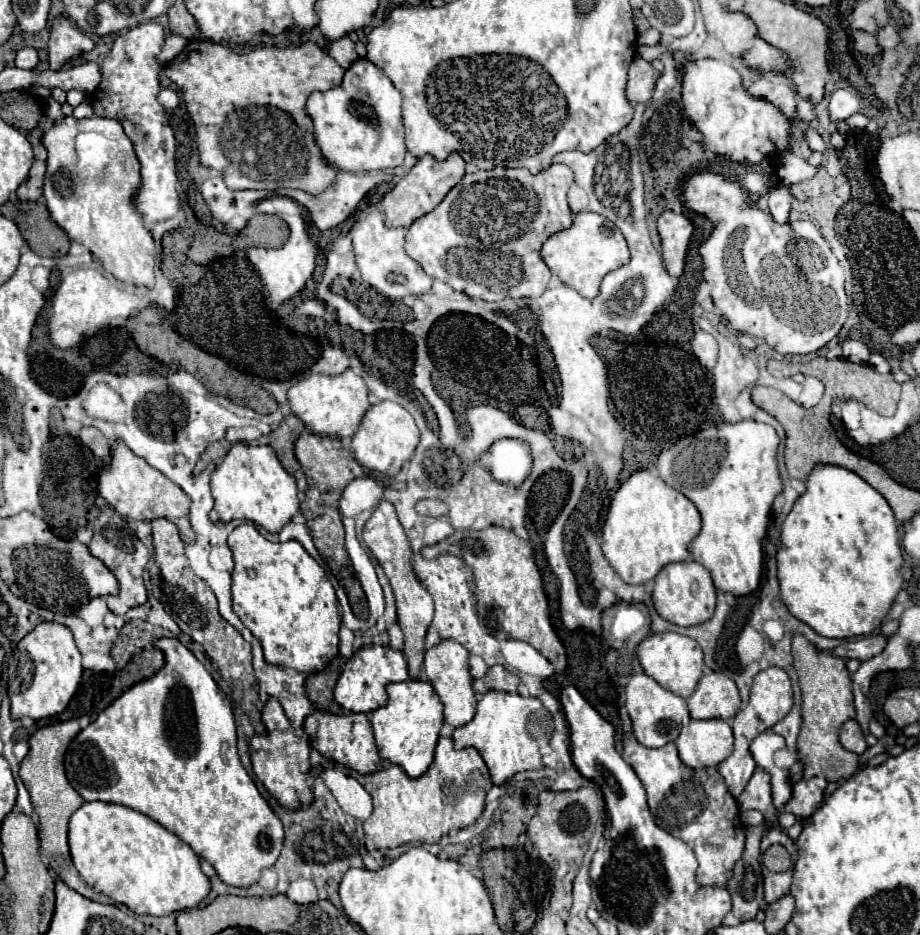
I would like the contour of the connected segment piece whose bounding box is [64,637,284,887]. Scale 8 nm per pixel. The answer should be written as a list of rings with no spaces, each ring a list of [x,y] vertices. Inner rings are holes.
[[[156,639],[154,643],[162,653],[164,653],[164,667],[160,671],[156,671],[152,677],[132,685],[128,691],[124,691],[112,705],[108,705],[98,717],[96,721],[92,721],[86,729],[82,729],[74,741],[70,743],[66,757],[64,757],[64,769],[66,769],[66,777],[70,781],[70,785],[80,793],[80,797],[84,801],[104,801],[104,803],[118,803],[124,807],[130,807],[134,811],[140,811],[144,815],[148,815],[150,819],[154,819],[156,823],[160,823],[162,827],[166,827],[170,833],[174,833],[176,837],[180,837],[184,843],[188,843],[192,847],[192,851],[206,859],[218,873],[220,881],[232,887],[250,887],[254,883],[258,883],[260,879],[260,871],[266,867],[272,867],[280,855],[282,843],[284,843],[284,829],[280,825],[280,819],[274,815],[274,811],[268,807],[268,803],[262,799],[262,795],[258,793],[258,787],[254,785],[254,781],[250,779],[250,775],[246,773],[246,769],[242,767],[238,753],[236,753],[236,727],[234,727],[234,715],[232,715],[232,707],[230,701],[226,701],[216,685],[216,681],[212,679],[212,675],[204,669],[204,665],[176,639]]]

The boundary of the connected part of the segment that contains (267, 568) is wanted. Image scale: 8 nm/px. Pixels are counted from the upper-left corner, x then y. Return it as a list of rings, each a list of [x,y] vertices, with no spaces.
[[[242,523],[230,533],[228,545],[234,555],[234,613],[262,643],[264,659],[300,673],[322,671],[338,655],[340,629],[338,599],[324,569],[298,541],[272,543],[250,523]]]

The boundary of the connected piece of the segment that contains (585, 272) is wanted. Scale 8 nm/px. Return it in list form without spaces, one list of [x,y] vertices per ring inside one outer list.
[[[578,213],[570,229],[552,235],[542,247],[542,259],[548,269],[558,275],[568,287],[576,289],[582,297],[596,297],[600,281],[606,273],[626,265],[630,251],[620,229],[598,213]]]

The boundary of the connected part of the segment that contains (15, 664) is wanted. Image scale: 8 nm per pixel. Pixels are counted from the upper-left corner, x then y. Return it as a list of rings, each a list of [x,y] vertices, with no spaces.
[[[40,623],[36,625],[14,649],[10,665],[8,665],[8,697],[10,697],[10,713],[12,719],[32,717],[32,719],[44,719],[52,717],[66,709],[72,695],[76,693],[82,677],[82,655],[78,647],[74,645],[72,631],[60,623]]]

